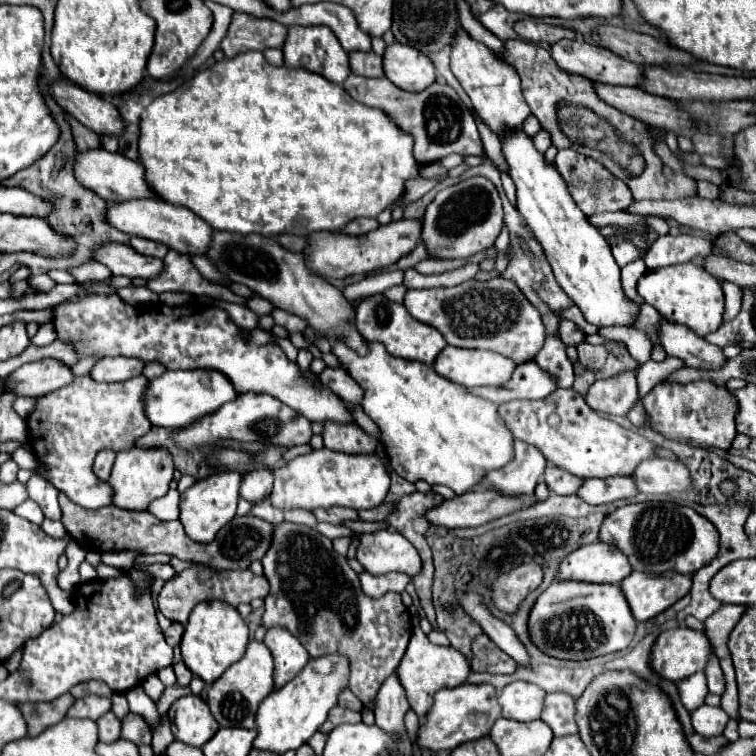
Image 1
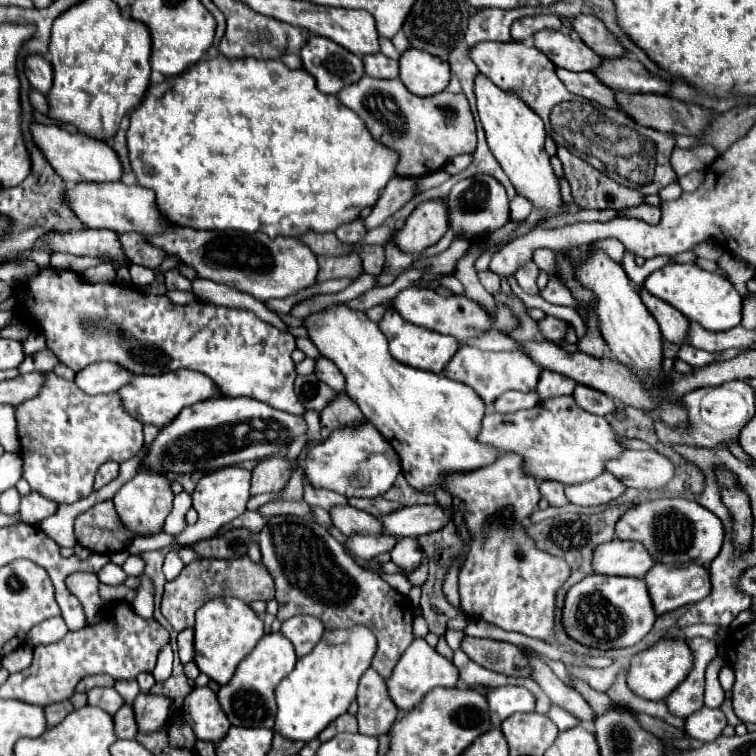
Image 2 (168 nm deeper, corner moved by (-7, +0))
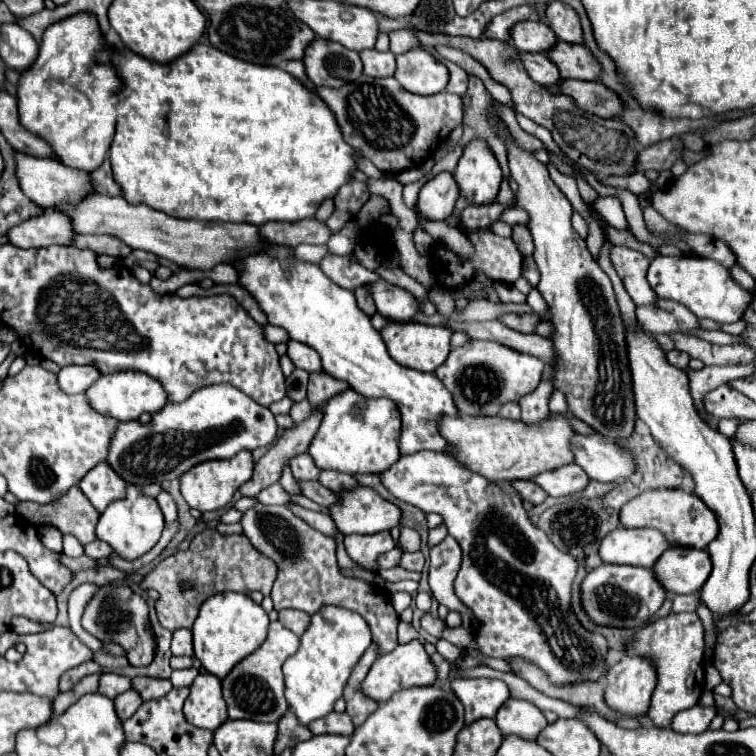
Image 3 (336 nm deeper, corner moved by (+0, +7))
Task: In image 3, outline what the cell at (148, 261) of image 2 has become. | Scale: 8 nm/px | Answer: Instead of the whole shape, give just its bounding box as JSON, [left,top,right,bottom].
[73,234,133,258]

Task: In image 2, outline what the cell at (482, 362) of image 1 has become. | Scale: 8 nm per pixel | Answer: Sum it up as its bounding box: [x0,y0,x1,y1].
[442,345,540,405]

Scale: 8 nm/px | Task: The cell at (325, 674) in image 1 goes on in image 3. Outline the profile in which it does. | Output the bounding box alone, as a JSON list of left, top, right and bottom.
[283,606,369,726]

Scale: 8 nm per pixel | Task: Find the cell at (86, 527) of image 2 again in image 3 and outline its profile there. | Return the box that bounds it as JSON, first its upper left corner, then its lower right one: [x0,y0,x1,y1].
[17,486,99,544]

